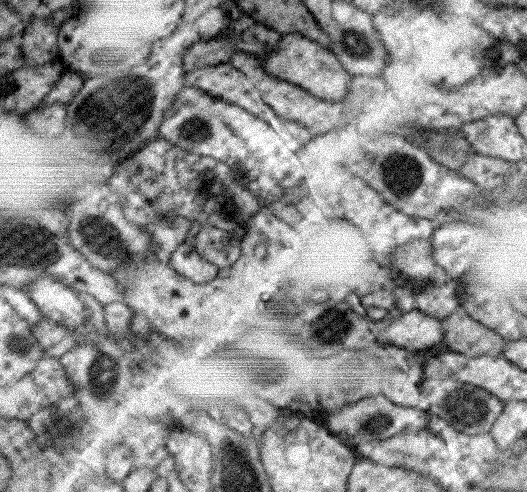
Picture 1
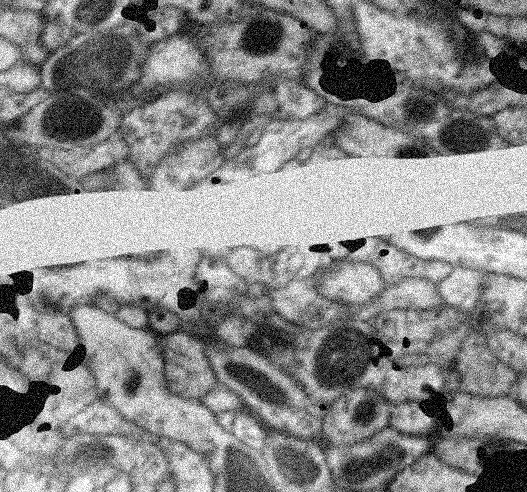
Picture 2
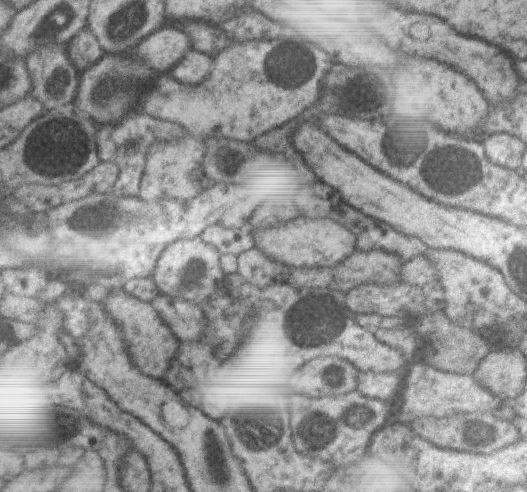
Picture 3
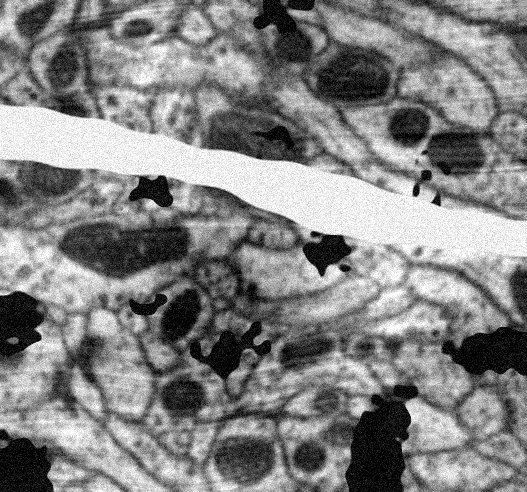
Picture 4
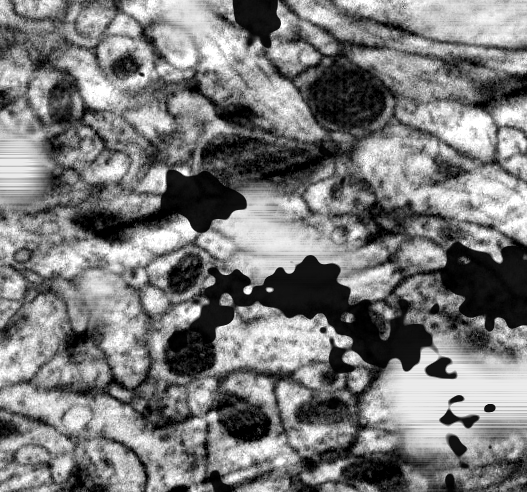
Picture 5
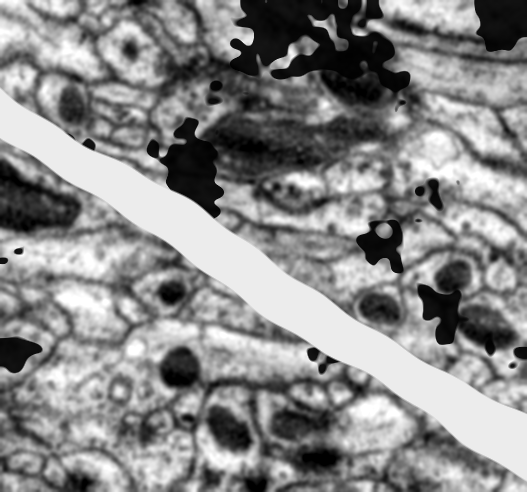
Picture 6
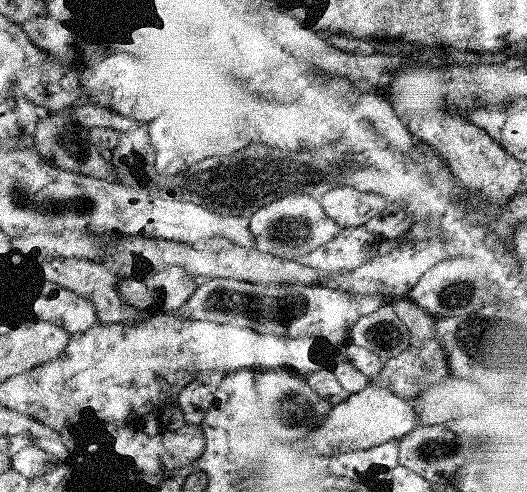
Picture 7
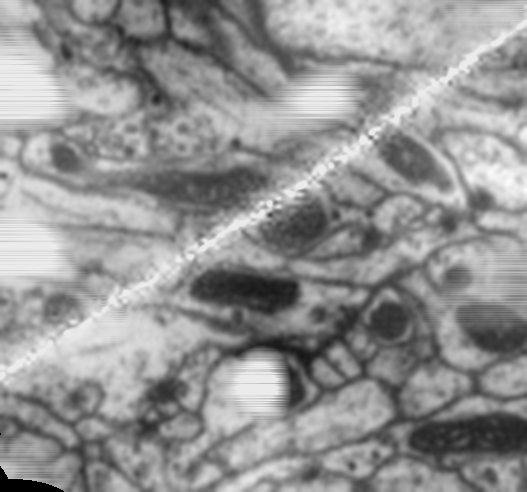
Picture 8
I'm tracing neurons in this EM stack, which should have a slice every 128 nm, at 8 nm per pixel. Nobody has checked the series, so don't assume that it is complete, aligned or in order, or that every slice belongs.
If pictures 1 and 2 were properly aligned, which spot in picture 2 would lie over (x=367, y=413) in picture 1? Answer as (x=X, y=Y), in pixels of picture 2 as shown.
(x=384, y=448)

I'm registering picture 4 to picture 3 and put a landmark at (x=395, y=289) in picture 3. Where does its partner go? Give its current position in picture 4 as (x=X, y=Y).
(x=390, y=317)

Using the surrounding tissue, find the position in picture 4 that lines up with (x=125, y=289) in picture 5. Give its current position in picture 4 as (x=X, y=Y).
(x=119, y=322)

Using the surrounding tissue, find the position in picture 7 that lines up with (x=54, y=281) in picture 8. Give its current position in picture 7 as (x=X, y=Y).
(x=69, y=283)

